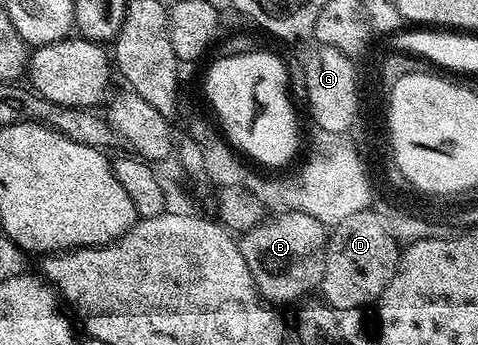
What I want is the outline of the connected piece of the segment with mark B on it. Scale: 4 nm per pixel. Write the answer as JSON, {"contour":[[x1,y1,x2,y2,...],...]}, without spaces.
{"contour":[[298,210,265,216,260,224,242,234,238,241,242,259,246,259,246,267,250,267,256,290,265,302,281,307,280,305,288,305,291,301,299,302,319,290,329,236,324,223,313,215]]}

